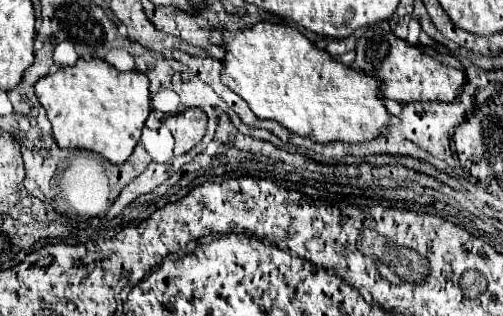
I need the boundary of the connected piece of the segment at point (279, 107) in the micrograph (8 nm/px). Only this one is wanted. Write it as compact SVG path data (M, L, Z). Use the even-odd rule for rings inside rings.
M256 22L256 24L250 26L250 28L238 28L236 32L232 32L232 30L220 30L220 34L222 34L222 44L220 44L220 46L224 48L220 80L222 80L222 84L226 84L232 92L236 92L236 94L250 106L250 110L252 110L258 118L262 118L262 120L264 120L264 118L276 120L276 122L280 122L284 128L288 128L290 132L300 134L300 136L306 136L306 138L310 138L310 140L314 140L314 142L322 142L322 144L326 144L326 142L336 142L336 140L342 140L342 142L364 142L364 140L376 138L376 136L386 128L386 124L388 124L388 120L390 120L390 114L388 114L388 110L386 110L384 104L382 104L380 82L378 82L376 78L372 78L372 76L366 76L366 74L358 72L356 68L350 68L350 66L340 64L340 62L334 60L326 50L316 48L316 46L314 46L304 34L300 34L296 28L284 26L284 24L272 24L272 22Z

